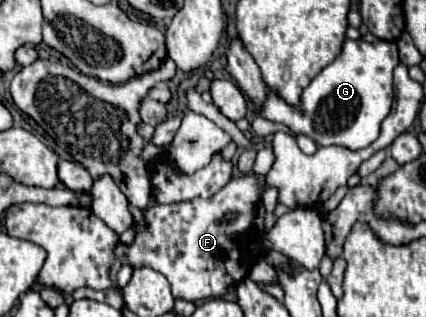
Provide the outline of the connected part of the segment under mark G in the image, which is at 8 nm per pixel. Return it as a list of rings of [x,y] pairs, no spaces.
[[[346,39],[344,45],[342,45],[342,53],[330,65],[326,65],[310,81],[310,85],[304,89],[298,107],[290,107],[284,99],[280,99],[276,93],[270,91],[260,113],[262,113],[264,119],[270,119],[270,121],[286,125],[296,135],[308,135],[318,145],[340,145],[340,147],[348,147],[352,151],[364,149],[364,147],[368,147],[370,143],[376,141],[376,137],[380,133],[380,123],[390,113],[392,99],[394,99],[394,93],[392,93],[392,71],[398,65],[398,61],[400,61],[398,59],[398,49],[396,49],[394,43],[388,43],[388,41],[368,43],[364,39],[358,39],[358,41]]]

